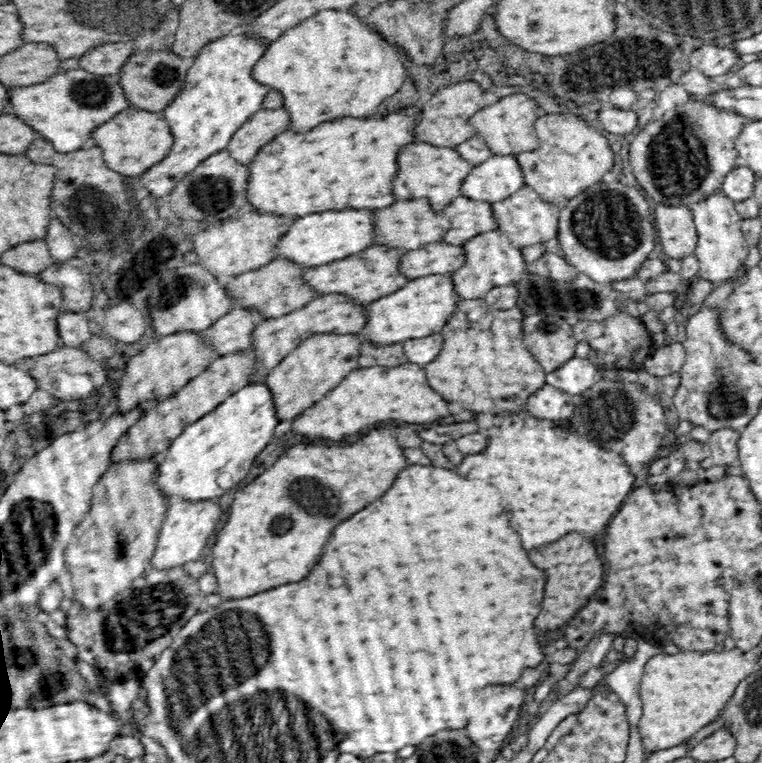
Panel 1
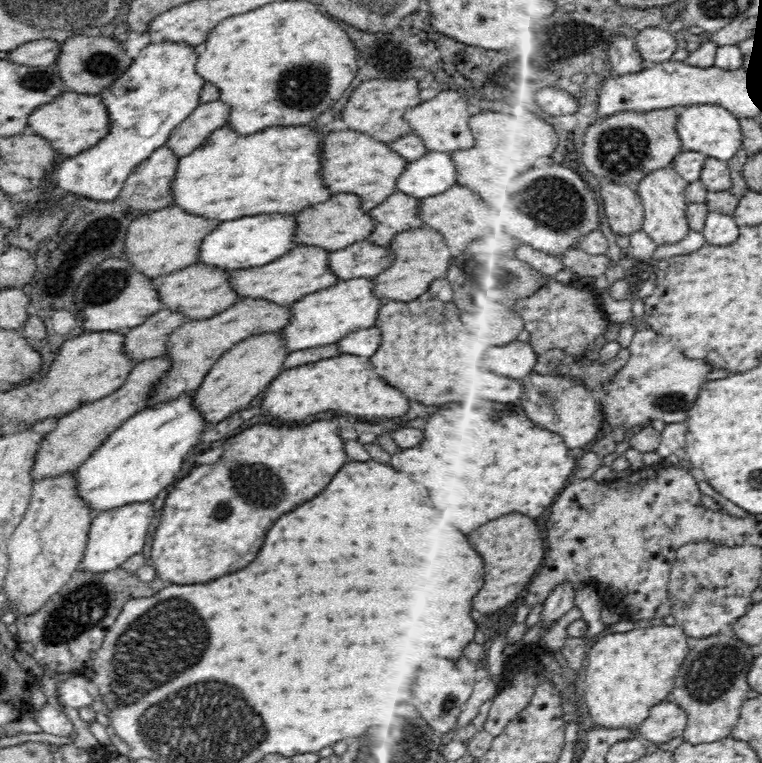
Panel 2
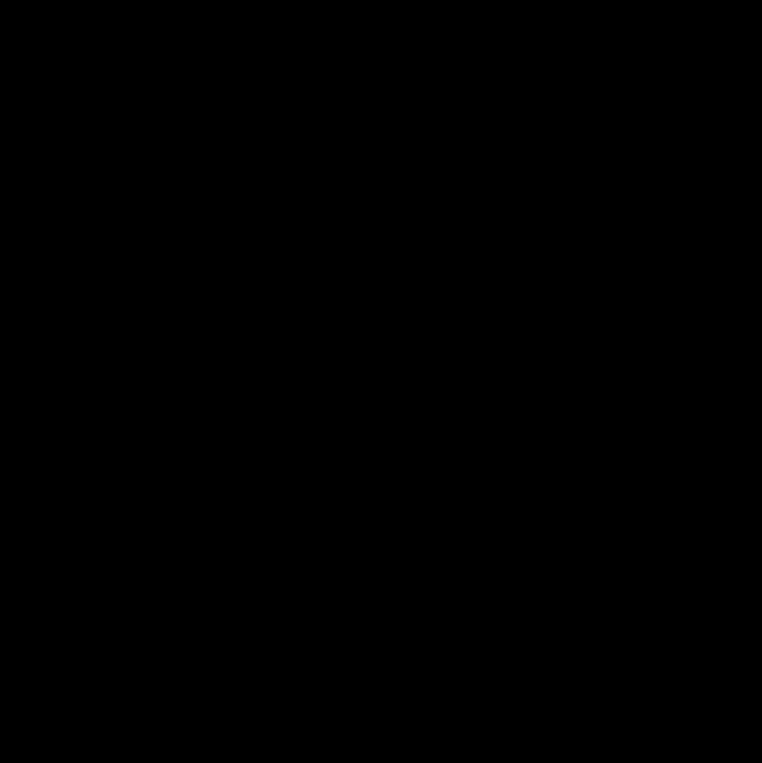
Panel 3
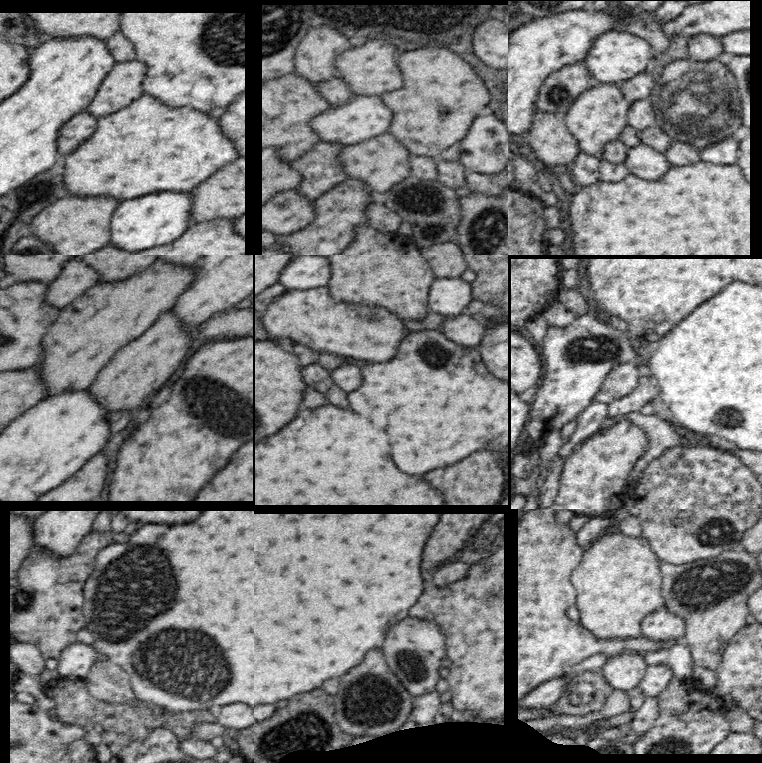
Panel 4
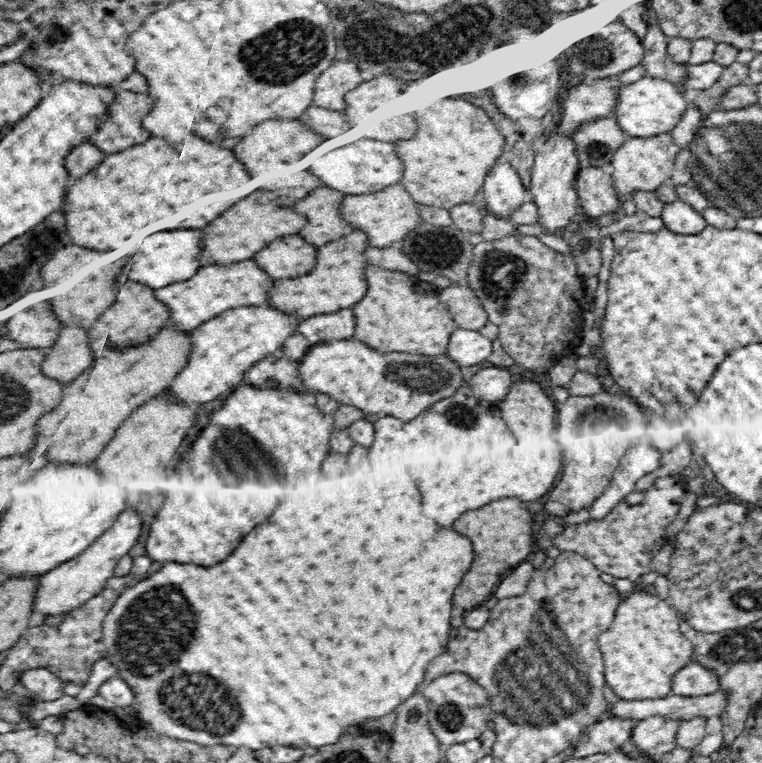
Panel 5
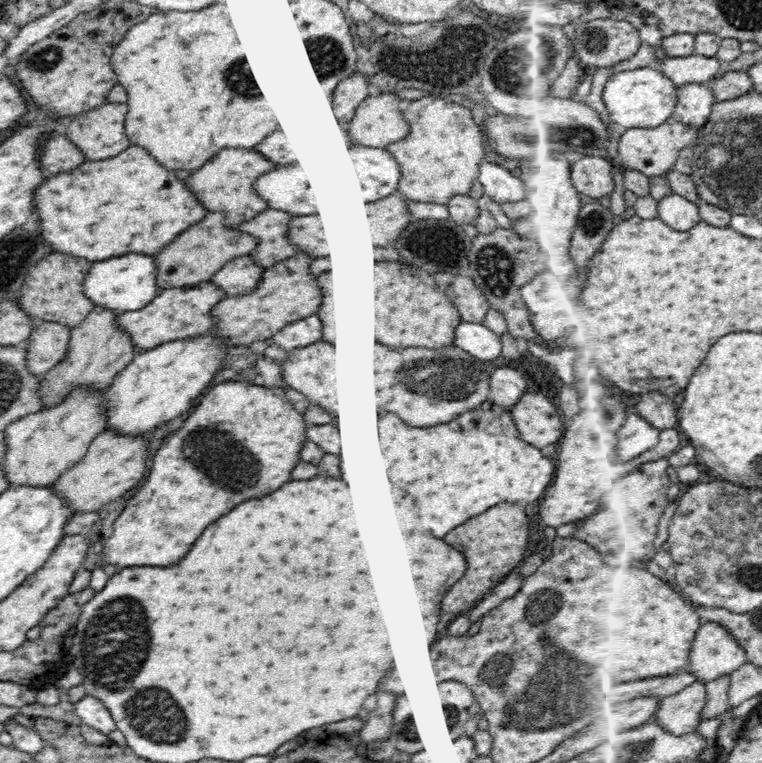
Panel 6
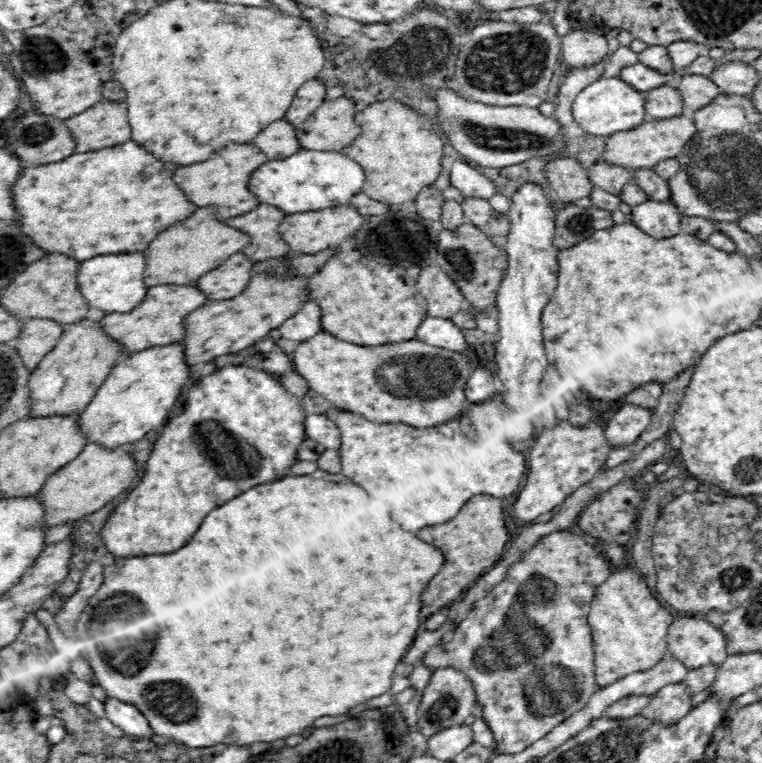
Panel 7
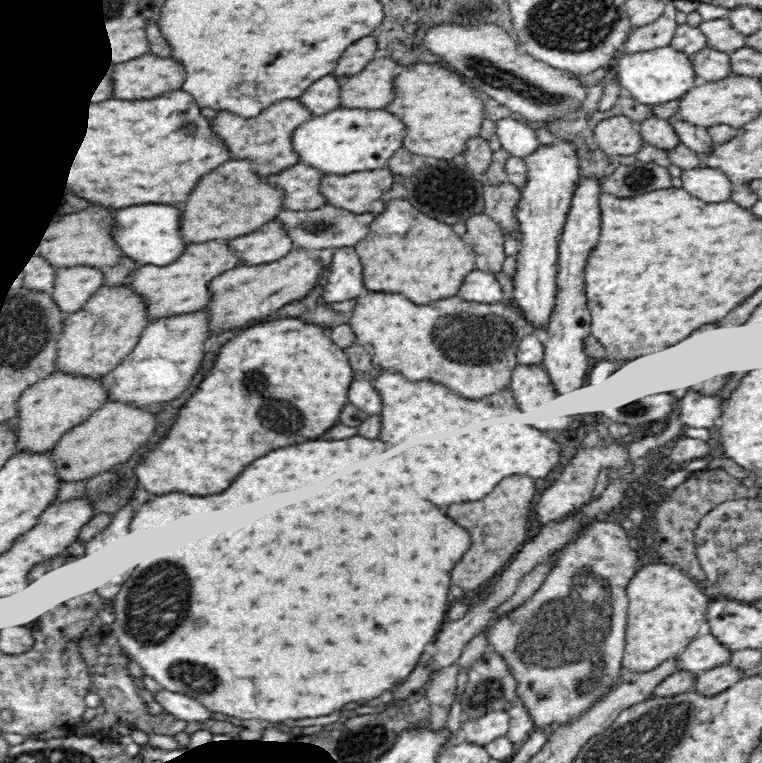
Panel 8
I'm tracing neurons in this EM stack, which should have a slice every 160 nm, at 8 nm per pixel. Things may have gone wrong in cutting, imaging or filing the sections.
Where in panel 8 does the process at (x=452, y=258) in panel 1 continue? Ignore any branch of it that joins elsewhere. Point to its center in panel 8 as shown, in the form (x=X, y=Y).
(x=268, y=245)

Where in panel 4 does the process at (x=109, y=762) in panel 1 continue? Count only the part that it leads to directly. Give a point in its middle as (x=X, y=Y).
(x=36, y=760)

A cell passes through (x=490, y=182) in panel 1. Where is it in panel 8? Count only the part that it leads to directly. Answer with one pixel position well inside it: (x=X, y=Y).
(x=348, y=141)

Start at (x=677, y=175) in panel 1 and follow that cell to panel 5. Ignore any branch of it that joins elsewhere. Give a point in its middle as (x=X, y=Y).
(x=598, y=144)

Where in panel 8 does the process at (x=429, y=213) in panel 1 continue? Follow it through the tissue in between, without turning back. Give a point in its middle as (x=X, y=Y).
(x=235, y=200)

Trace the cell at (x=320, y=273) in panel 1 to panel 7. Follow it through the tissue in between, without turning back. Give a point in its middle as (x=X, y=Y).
(x=161, y=320)

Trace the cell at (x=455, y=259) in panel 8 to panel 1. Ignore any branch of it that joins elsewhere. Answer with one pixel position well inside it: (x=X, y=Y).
(x=489, y=370)

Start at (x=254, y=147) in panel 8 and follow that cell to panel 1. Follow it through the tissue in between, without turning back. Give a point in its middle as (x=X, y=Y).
(x=428, y=172)

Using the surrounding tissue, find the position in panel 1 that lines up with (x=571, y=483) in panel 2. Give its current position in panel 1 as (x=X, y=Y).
(x=621, y=496)

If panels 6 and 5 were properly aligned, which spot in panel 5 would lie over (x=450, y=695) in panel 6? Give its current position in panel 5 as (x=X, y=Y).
(x=457, y=691)

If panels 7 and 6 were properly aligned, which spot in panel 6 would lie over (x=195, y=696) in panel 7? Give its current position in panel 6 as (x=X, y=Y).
(x=170, y=709)

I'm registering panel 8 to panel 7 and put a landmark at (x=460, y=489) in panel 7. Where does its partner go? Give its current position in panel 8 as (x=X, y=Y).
(x=502, y=471)

